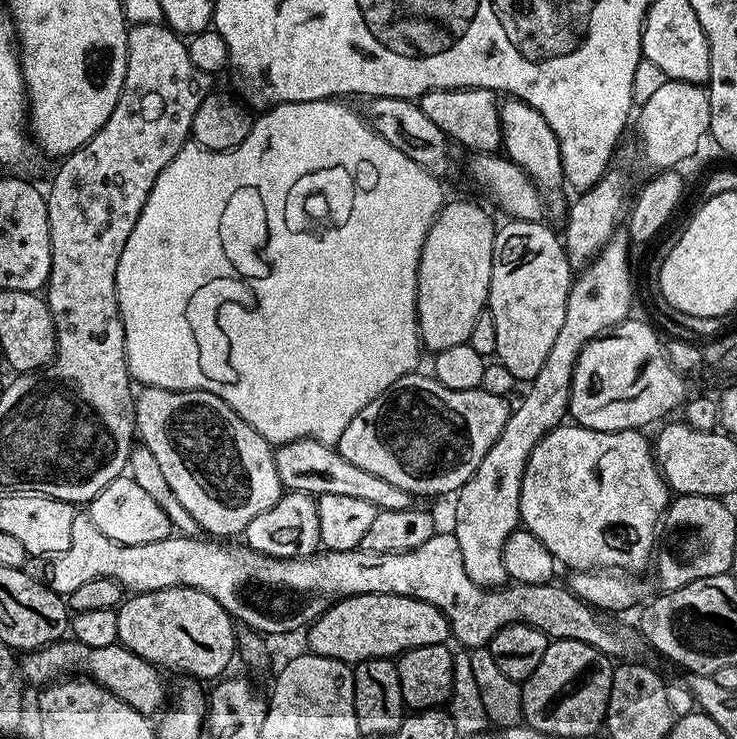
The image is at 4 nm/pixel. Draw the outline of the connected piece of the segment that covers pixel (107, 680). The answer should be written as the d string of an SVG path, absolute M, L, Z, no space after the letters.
M65 638L57 640L55 644L47 644L45 648L35 652L29 652L23 659L19 661L18 668L27 683L29 680L32 684L47 686L69 674L83 674L95 680L100 687L117 696L122 702L126 702L126 706L138 710L138 714L143 716L155 717L166 704L164 680L160 677L161 669L119 642L110 646L91 648L82 646L82 642L77 640Z

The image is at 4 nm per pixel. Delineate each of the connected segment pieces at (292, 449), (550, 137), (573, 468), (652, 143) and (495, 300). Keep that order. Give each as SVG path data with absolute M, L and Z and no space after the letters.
M291 440L288 444L279 445L274 455L281 485L287 491L305 492L307 496L317 498L326 494L346 494L346 498L362 498L362 502L370 502L382 512L413 507L414 497L411 492L402 490L402 486L385 482L378 478L378 474L361 470L359 466L354 466L354 462L346 462L346 458L342 458L333 445L317 440Z
M509 97L500 104L501 147L509 160L526 170L528 176L542 193L547 213L560 217L567 211L568 200L560 189L565 189L564 167L561 160L560 140L551 130L546 118L528 103Z
M565 422L560 427L555 428L550 434L534 446L530 458L526 462L526 474L522 478L522 494L520 495L520 523L550 550L550 554L561 565L564 564L568 570L592 570L597 566L603 566L608 570L619 570L621 573L628 574L633 568L634 571L640 572L644 567L649 567L650 561L654 556L654 545L658 539L658 521L663 517L665 508L670 503L670 489L664 482L659 468L656 467L656 458L654 455L653 445L644 437L643 431L631 428L621 432L599 432L589 428L581 428L575 422Z
M665 79L664 84L644 104L639 105L634 128L640 135L640 152L652 170L672 170L688 160L709 135L710 98L707 87Z
M513 220L500 224L496 229L496 241L492 251L492 269L490 270L490 290L488 291L487 311L494 314L494 330L498 334L498 346L495 359L517 382L530 382L542 370L546 354L554 347L558 330L562 330L562 321L566 318L566 302L572 289L574 270L564 252L561 237L547 228L547 223L539 220Z

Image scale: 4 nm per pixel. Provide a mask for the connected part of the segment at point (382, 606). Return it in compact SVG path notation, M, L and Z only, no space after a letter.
M362 594L361 596L345 596L333 603L325 612L321 611L312 621L308 632L308 644L317 656L343 660L349 666L355 666L361 660L374 658L399 658L405 652L414 650L418 646L434 646L443 644L449 639L448 620L430 602L422 602L413 596L399 596L398 594Z

